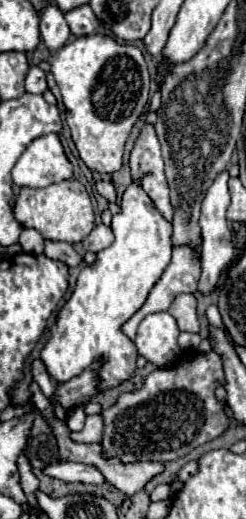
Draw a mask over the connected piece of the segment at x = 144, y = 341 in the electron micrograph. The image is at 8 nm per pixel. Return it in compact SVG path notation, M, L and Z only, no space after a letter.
M168 312L148 314L140 326L134 340L138 354L156 366L170 366L182 352L178 346L178 326Z

